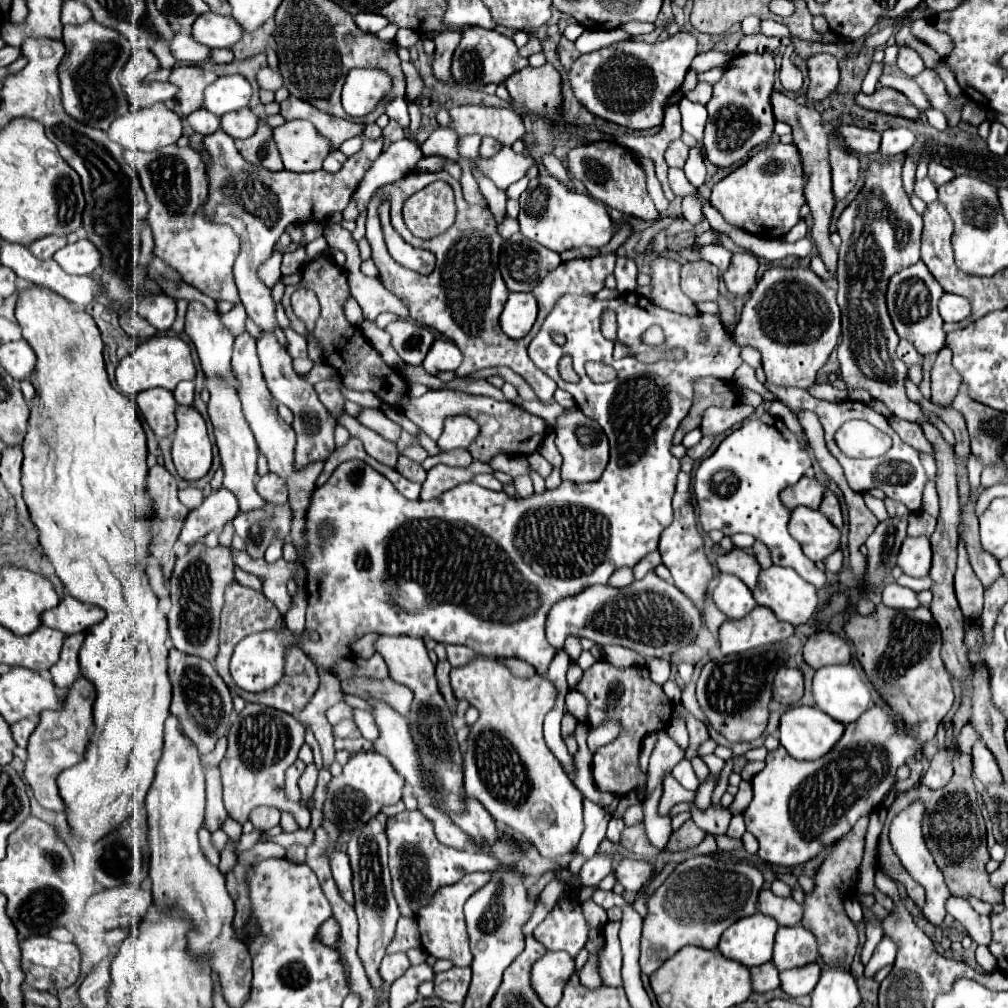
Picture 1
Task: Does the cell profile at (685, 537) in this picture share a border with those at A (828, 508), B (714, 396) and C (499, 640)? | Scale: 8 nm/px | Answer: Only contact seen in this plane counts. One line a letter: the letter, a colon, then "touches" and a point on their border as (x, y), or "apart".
A: apart
B: apart
C: touches (672, 509)

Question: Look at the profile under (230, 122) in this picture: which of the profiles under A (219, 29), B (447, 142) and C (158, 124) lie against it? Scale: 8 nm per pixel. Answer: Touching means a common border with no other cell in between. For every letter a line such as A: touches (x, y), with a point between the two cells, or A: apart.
A: apart
B: apart
C: apart

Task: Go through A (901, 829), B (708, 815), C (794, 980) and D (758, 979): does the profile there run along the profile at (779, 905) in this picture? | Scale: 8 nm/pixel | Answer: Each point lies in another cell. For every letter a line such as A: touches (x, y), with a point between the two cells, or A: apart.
A: apart
B: apart
C: apart
D: apart

